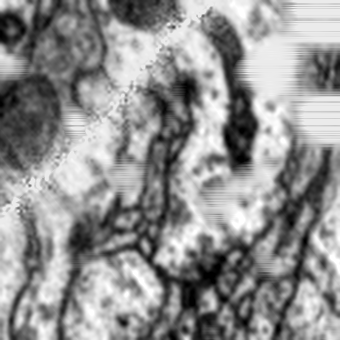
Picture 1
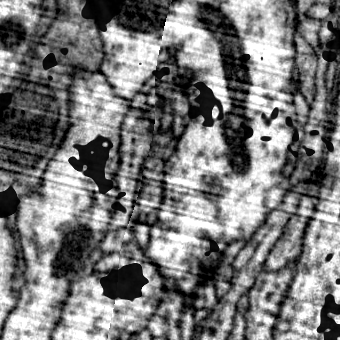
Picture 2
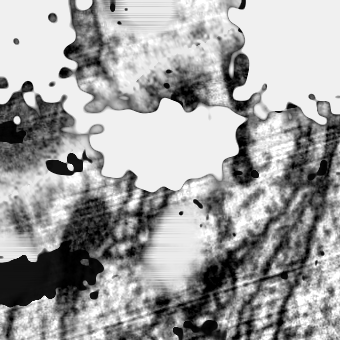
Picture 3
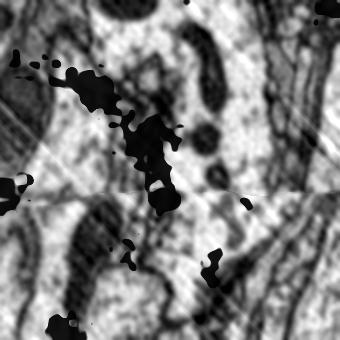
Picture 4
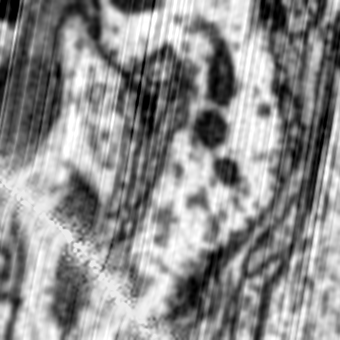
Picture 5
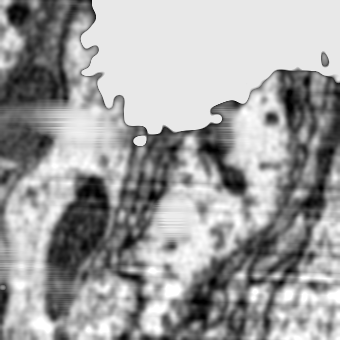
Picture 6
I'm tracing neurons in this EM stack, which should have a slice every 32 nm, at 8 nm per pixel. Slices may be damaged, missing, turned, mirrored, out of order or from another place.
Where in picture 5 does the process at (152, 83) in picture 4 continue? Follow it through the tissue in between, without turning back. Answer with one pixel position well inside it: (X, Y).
(162, 70)

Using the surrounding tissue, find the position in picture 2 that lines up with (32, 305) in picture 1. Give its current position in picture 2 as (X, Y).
(22, 323)

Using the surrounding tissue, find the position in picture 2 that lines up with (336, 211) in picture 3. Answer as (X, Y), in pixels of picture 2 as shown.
(333, 204)

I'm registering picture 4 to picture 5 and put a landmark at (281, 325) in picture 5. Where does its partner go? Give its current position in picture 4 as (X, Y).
(305, 333)

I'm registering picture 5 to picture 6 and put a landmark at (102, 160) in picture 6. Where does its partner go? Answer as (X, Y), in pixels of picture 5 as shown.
(95, 152)

